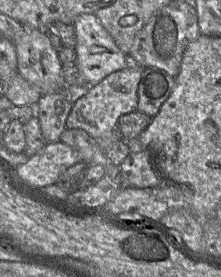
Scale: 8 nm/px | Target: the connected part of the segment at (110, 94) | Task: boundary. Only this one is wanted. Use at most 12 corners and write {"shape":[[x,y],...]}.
{"shape":[[143,67],[112,72],[72,105],[66,128],[93,138],[137,110]]}

